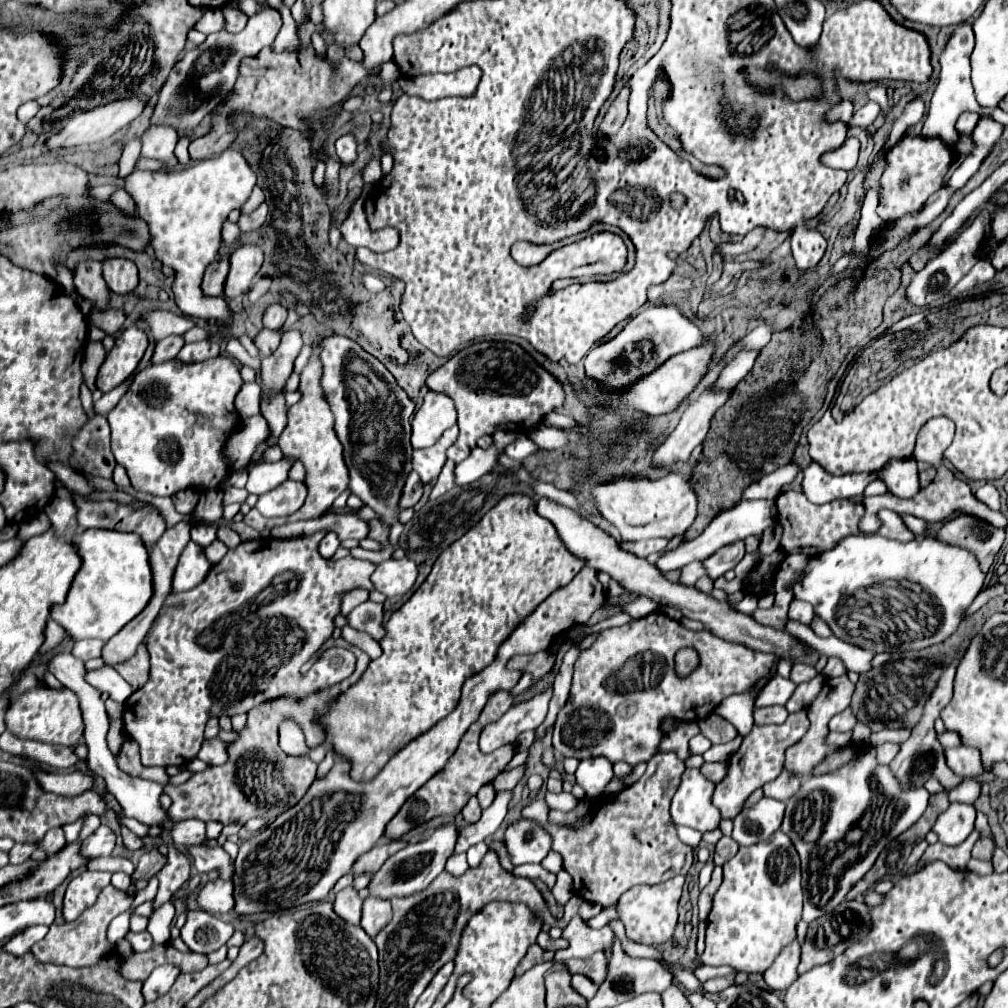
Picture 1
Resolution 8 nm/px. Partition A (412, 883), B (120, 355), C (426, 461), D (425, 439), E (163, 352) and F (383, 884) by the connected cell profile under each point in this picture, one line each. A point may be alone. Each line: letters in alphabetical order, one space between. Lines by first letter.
A F
B
C
D
E

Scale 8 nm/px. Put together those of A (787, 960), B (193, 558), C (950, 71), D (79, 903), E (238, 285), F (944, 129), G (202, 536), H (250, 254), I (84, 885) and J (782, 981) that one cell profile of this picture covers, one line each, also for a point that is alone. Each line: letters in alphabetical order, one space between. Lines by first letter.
A J
B
C F
D I
E H
G

